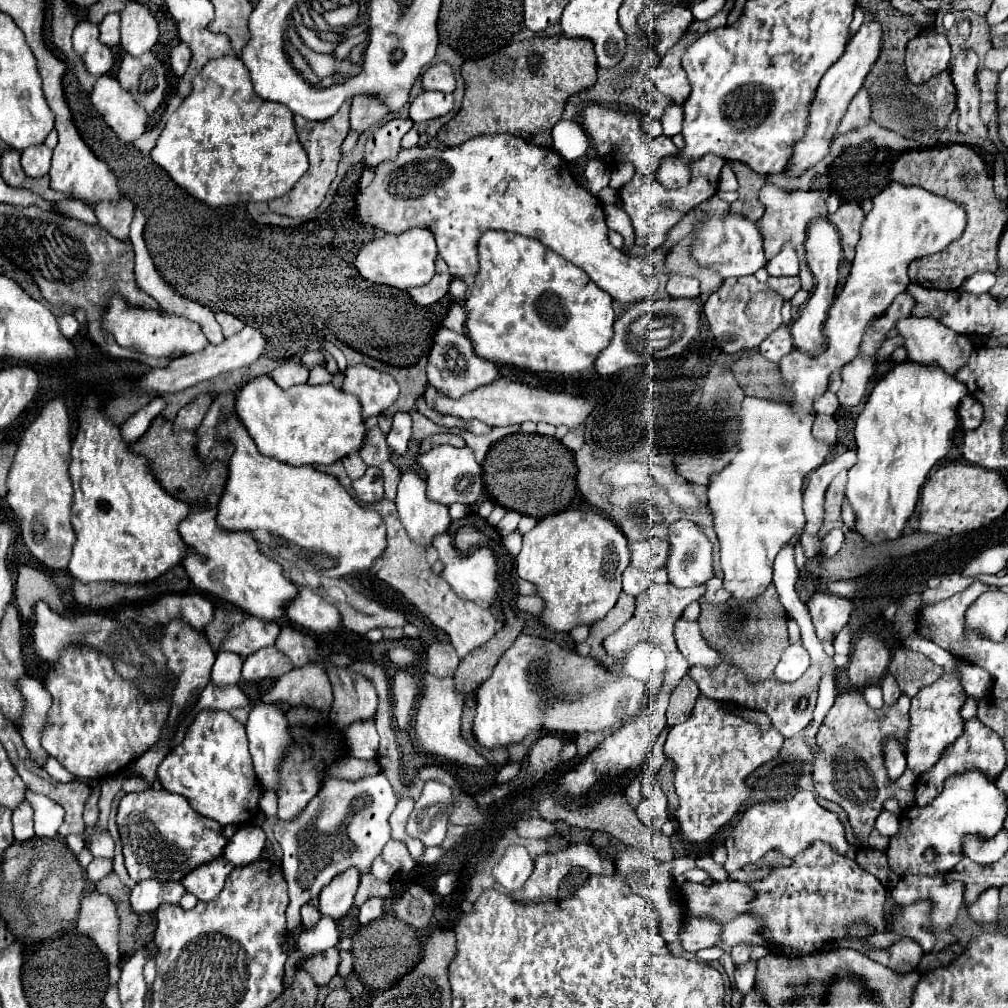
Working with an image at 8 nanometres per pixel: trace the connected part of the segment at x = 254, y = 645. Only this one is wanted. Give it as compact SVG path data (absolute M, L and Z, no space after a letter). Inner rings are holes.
M245 618L241 624L229 630L221 650L235 652L245 658L253 654L253 650L263 650L267 646L273 646L279 632L281 632L281 626L275 622L265 624L257 618Z

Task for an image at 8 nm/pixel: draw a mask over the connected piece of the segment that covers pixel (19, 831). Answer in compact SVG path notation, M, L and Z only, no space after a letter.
M23 802L23 806L15 808L13 834L15 834L17 842L27 842L35 836L35 832L33 832L33 808L29 806L29 802Z

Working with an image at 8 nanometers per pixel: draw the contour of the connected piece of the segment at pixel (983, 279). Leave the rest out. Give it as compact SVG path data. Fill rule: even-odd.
M985 272L985 274L973 274L971 278L967 278L967 282L963 282L963 286L959 288L961 292L969 292L969 294L985 294L991 290L991 286L995 284L995 274Z

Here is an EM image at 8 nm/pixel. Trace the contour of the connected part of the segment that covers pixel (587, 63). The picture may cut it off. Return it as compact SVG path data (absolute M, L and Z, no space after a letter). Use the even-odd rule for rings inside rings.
M565 36L529 38L513 42L483 60L463 62L461 76L465 80L461 110L437 132L437 140L443 146L451 148L475 136L509 132L547 148L551 146L551 130L561 118L565 100L595 84L597 62L589 40Z

